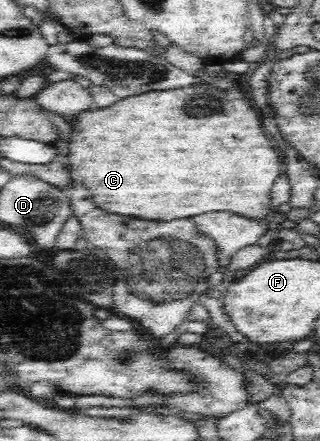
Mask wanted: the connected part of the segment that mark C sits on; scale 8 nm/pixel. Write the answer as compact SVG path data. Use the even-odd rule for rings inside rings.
M203 82L185 88L144 92L114 102L109 108L78 114L72 125L69 158L65 160L71 166L72 180L83 182L93 202L111 214L167 222L169 218L192 218L225 210L243 216L248 223L261 219L282 223L286 219L285 214L271 208L269 194L275 178L281 176L283 164L265 138L257 112L238 88L221 90Z

